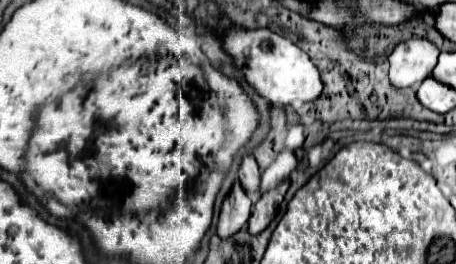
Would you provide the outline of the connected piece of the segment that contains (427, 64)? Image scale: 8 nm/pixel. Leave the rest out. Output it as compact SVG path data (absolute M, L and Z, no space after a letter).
M408 39L398 43L390 59L390 83L396 87L418 87L432 75L440 51L428 39Z

